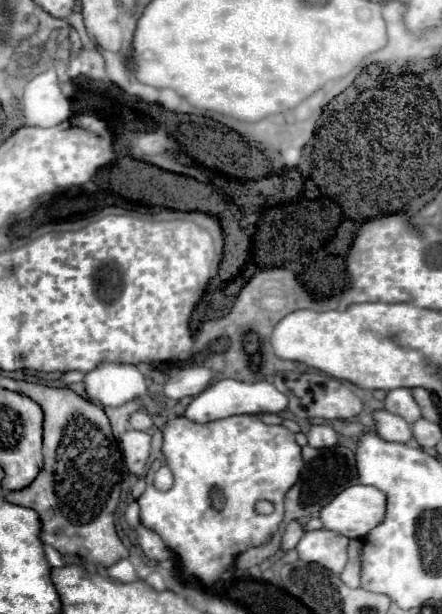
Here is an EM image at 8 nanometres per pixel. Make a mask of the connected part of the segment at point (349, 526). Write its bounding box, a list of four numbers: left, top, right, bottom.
[321,485,385,539]

